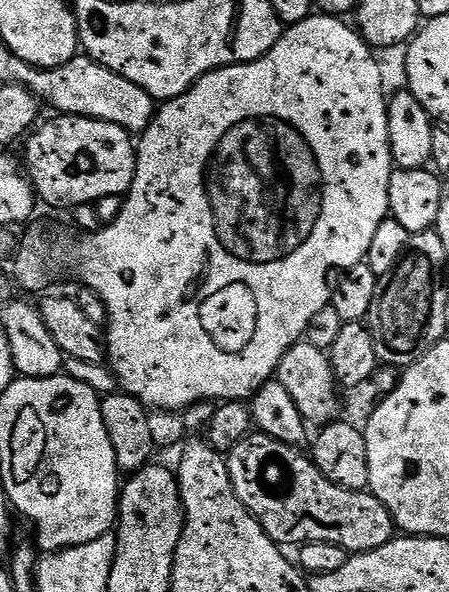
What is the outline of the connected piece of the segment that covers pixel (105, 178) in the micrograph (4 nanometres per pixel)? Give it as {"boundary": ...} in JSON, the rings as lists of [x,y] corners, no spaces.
{"boundary":[[[57,115],[54,118],[28,138],[29,146],[25,149],[23,165],[34,194],[61,209],[72,205],[92,206],[105,196],[124,197],[137,170],[137,150],[131,134],[115,123],[90,117]]]}

